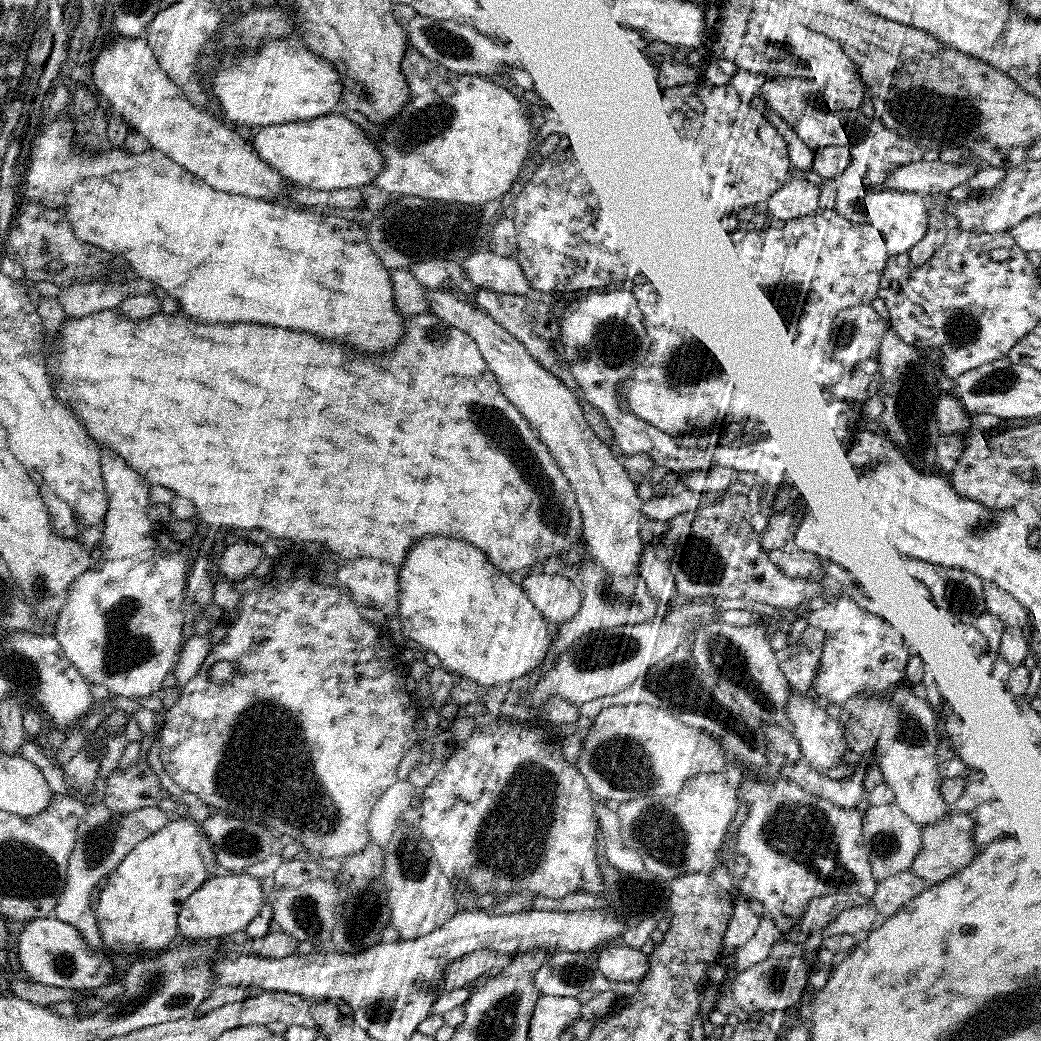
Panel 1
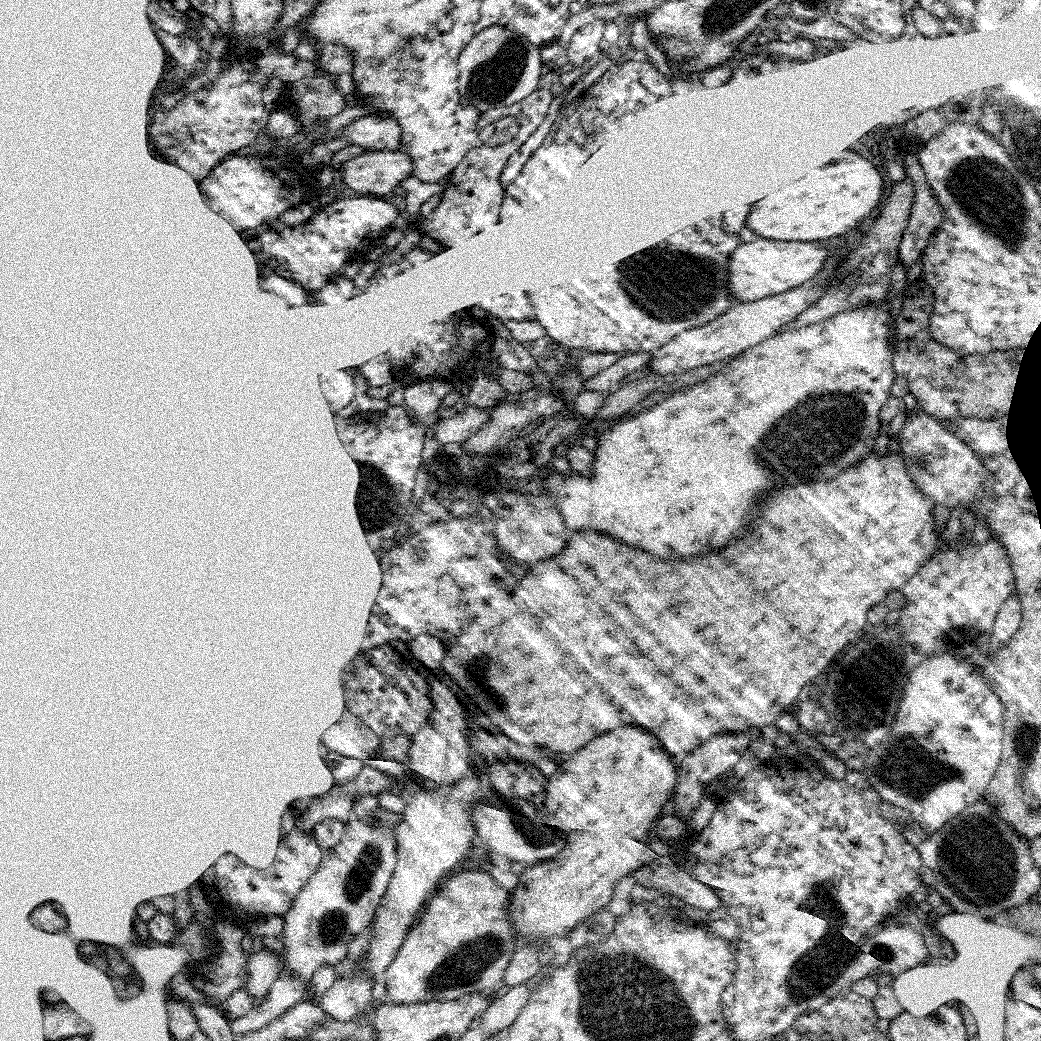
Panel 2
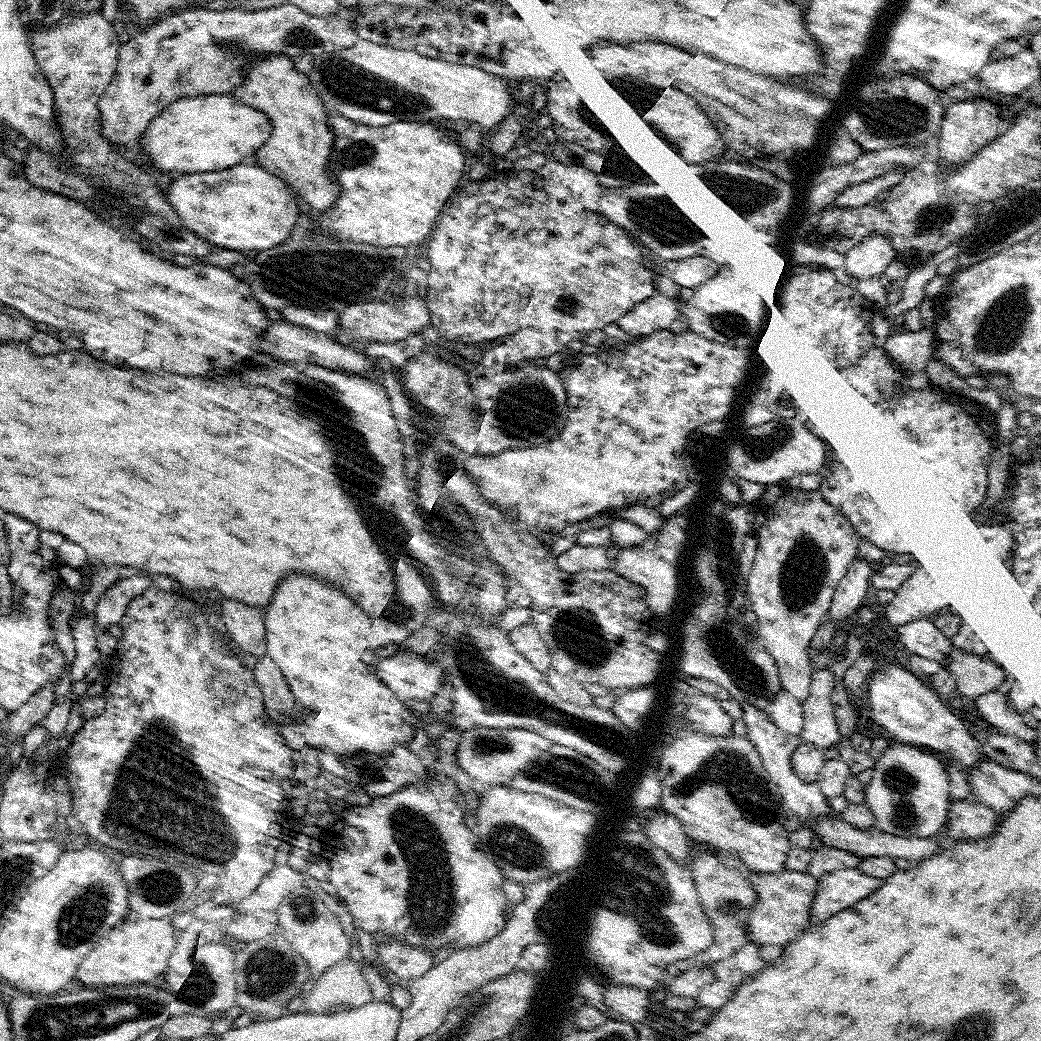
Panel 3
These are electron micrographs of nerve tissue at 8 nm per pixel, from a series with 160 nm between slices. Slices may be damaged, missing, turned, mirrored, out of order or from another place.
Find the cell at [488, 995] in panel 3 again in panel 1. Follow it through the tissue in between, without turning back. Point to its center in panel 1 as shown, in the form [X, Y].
[494, 1032]

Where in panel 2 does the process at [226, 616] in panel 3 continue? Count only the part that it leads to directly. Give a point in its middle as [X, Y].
[717, 757]

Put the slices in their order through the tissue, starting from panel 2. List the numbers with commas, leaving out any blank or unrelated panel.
2, 1, 3

